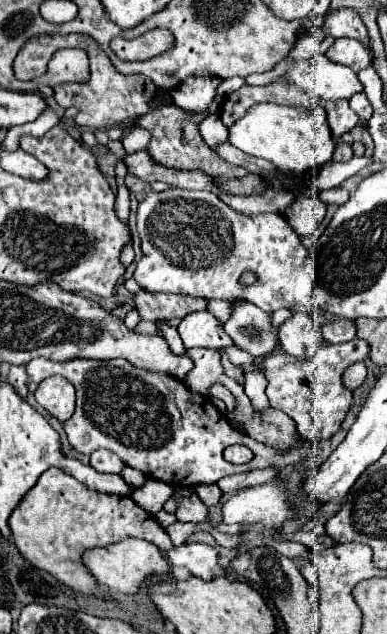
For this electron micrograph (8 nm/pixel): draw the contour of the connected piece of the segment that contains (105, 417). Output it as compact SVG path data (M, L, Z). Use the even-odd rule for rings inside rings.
M38 358L32 360L26 370L28 378L36 384L52 374L60 374L74 384L78 394L78 410L70 420L64 422L64 430L74 450L92 454L98 448L108 448L116 452L130 468L136 468L144 476L162 480L166 484L216 484L220 478L256 468L284 468L304 460L312 446L312 442L304 440L292 452L280 456L272 448L232 428L228 418L222 412L216 412L214 404L206 396L190 392L180 380L172 380L172 376L144 372L126 360L54 362L48 358ZM232 444L248 446L254 452L254 458L248 464L226 462L222 452Z

